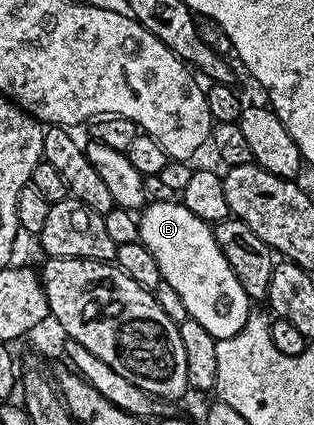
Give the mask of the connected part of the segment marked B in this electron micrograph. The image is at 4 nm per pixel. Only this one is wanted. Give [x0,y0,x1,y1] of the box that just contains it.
[139,201,251,340]

